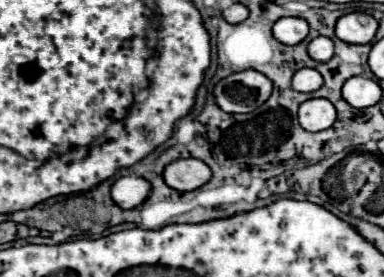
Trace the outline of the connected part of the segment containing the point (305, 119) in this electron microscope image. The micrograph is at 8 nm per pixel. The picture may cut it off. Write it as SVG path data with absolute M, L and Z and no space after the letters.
M308 99L300 105L298 119L306 131L324 131L336 121L336 109L328 99Z

